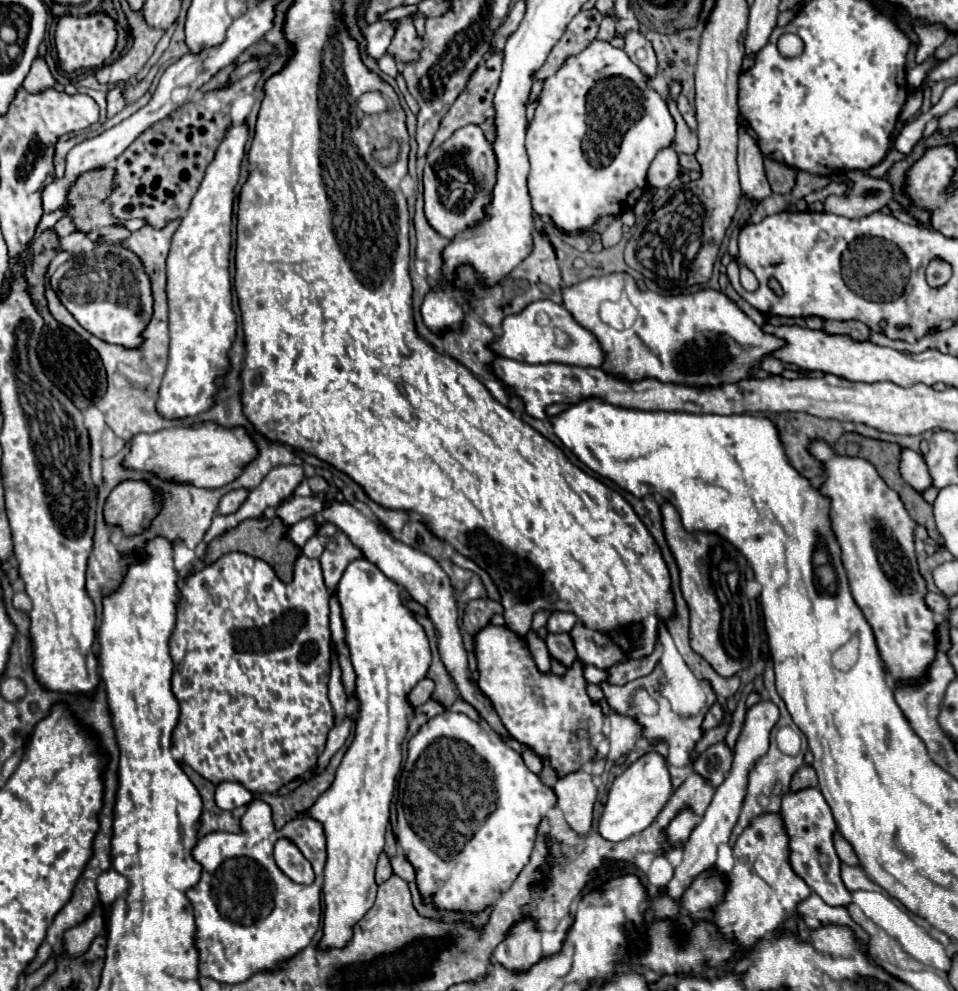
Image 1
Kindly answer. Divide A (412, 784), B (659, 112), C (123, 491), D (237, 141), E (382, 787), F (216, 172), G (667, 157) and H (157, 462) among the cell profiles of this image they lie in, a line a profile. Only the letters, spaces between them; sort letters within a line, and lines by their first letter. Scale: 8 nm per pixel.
A
B
C
D F
E
G
H

